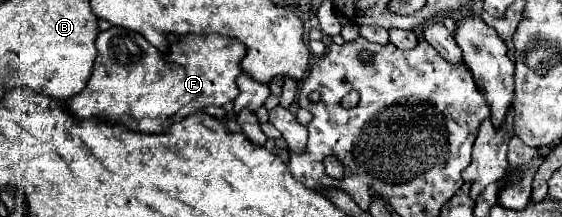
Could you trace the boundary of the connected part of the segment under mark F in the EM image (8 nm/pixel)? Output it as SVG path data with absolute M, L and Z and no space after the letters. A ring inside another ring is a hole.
M111 26L109 30L99 32L95 42L99 54L95 60L93 74L85 90L67 100L67 108L79 118L103 118L109 122L123 124L137 132L161 134L167 132L171 124L181 122L183 118L195 114L201 108L223 106L225 102L237 98L239 88L235 80L241 74L241 60L247 54L243 42L219 34L185 34L185 36L171 34L171 38L167 40L169 40L169 52L163 54L133 30Z

